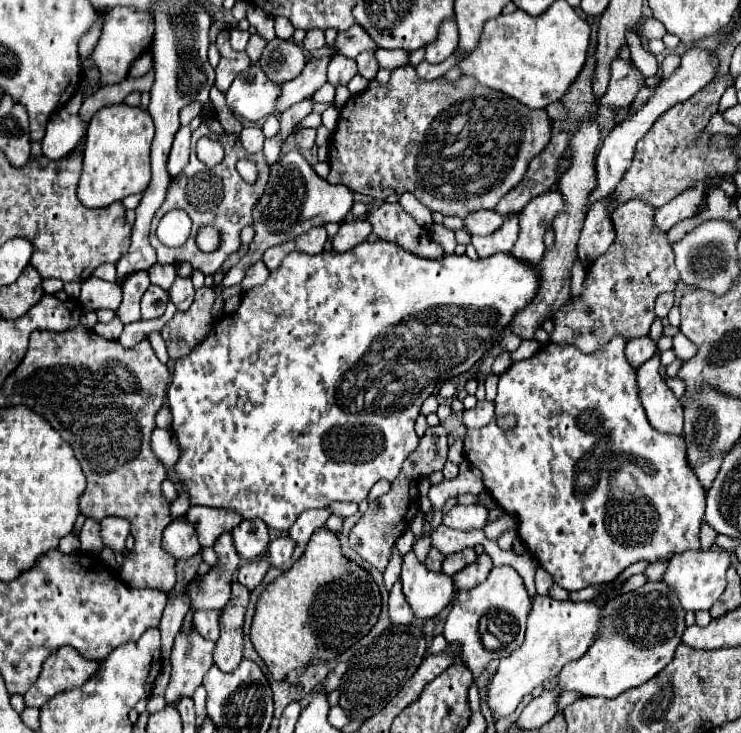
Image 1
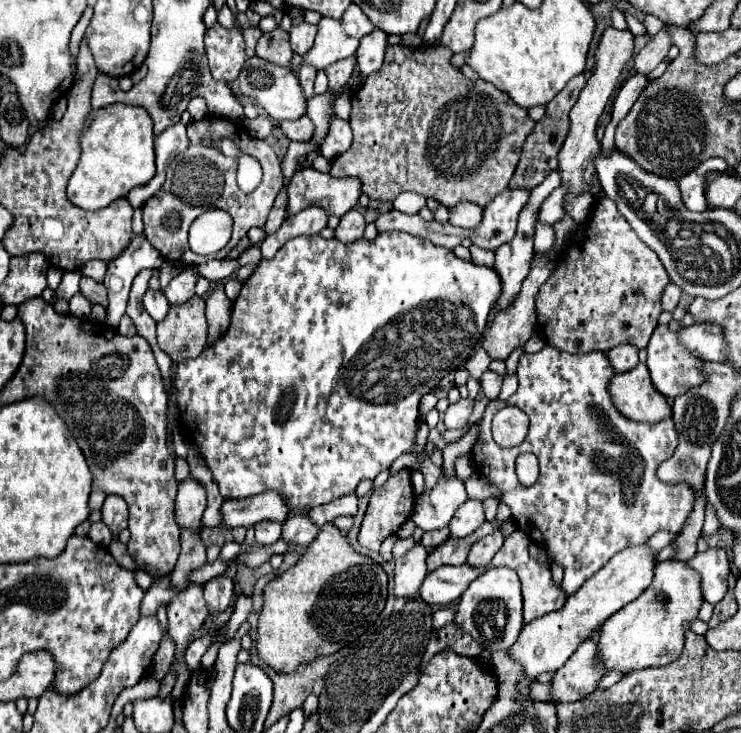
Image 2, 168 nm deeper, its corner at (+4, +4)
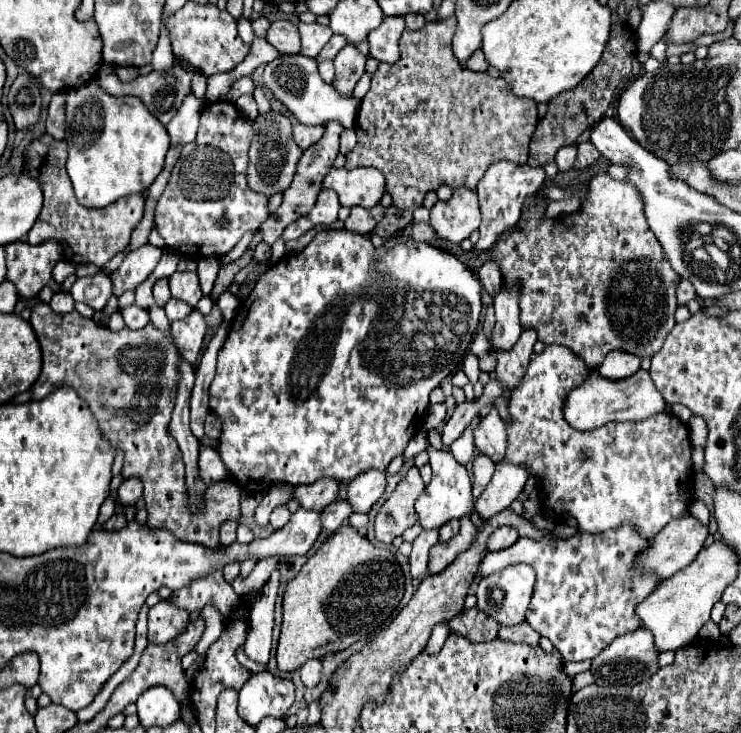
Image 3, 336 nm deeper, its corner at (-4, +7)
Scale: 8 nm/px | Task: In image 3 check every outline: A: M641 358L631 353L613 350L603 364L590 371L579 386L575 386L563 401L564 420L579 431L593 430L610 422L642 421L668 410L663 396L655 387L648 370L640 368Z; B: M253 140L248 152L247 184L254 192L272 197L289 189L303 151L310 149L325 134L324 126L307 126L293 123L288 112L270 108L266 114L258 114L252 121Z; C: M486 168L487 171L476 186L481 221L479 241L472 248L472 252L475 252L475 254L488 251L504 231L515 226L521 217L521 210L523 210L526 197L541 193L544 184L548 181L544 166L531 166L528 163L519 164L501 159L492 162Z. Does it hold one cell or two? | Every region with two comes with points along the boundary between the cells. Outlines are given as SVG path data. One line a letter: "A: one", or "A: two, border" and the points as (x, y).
A: two, border (641, 369), (619, 380), (607, 379), (594, 371)
B: two, border (294, 124), (292, 127), (294, 142), (303, 150)
C: one

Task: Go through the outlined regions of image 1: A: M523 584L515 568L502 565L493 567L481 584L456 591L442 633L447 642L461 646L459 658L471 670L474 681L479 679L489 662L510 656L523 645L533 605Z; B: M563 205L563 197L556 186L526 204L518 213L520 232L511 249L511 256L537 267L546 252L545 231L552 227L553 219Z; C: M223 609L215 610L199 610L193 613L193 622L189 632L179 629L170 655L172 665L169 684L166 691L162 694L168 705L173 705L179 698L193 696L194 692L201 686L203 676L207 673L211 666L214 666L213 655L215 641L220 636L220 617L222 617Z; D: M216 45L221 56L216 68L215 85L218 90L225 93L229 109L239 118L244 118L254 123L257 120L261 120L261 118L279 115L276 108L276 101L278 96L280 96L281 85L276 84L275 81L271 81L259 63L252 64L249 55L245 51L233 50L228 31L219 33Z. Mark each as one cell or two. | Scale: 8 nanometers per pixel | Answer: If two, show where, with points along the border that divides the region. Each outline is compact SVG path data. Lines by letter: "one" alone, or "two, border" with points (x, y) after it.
A: one
B: one
C: two, border (193, 624), (199, 634), (214, 642)
D: two, border (251, 65), (232, 80), (225, 93)

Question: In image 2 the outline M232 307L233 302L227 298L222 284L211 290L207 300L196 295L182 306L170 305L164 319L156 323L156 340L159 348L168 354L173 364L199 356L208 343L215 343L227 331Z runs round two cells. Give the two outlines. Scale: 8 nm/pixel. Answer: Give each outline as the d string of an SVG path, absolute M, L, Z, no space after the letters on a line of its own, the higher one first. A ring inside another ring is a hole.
M224 285L211 290L206 300L206 320L208 323L208 343L215 343L230 325L233 302L227 298Z
M192 296L182 306L170 305L161 322L156 323L156 340L159 348L175 364L199 356L208 344L206 300Z

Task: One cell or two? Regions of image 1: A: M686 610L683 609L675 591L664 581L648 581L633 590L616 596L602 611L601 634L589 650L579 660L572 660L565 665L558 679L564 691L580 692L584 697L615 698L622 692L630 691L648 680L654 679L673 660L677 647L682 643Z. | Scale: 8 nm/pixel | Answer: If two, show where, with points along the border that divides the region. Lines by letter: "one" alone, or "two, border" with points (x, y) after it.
A: one

